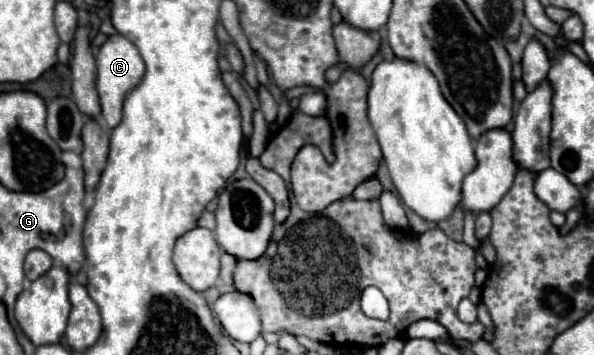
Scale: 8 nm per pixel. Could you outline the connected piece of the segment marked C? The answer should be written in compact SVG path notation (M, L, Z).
M112 34L100 46L96 54L96 66L98 66L98 94L100 94L100 104L102 104L102 118L108 124L108 128L114 128L120 124L120 118L122 118L124 96L144 76L144 62L140 58L140 52L128 38L124 38L122 34Z

